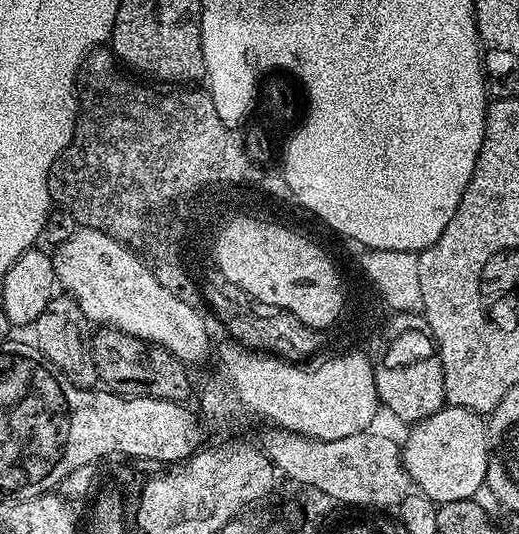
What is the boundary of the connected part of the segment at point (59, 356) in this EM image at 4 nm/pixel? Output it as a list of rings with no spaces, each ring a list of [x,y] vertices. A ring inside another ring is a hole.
[[[64,293],[58,294],[47,305],[47,309],[39,313],[37,322],[32,324],[32,331],[37,338],[35,340],[37,350],[43,353],[47,361],[51,361],[51,365],[55,365],[55,369],[65,374],[67,381],[71,381],[71,385],[90,389],[98,386],[99,380],[93,360],[91,324],[75,300]]]

